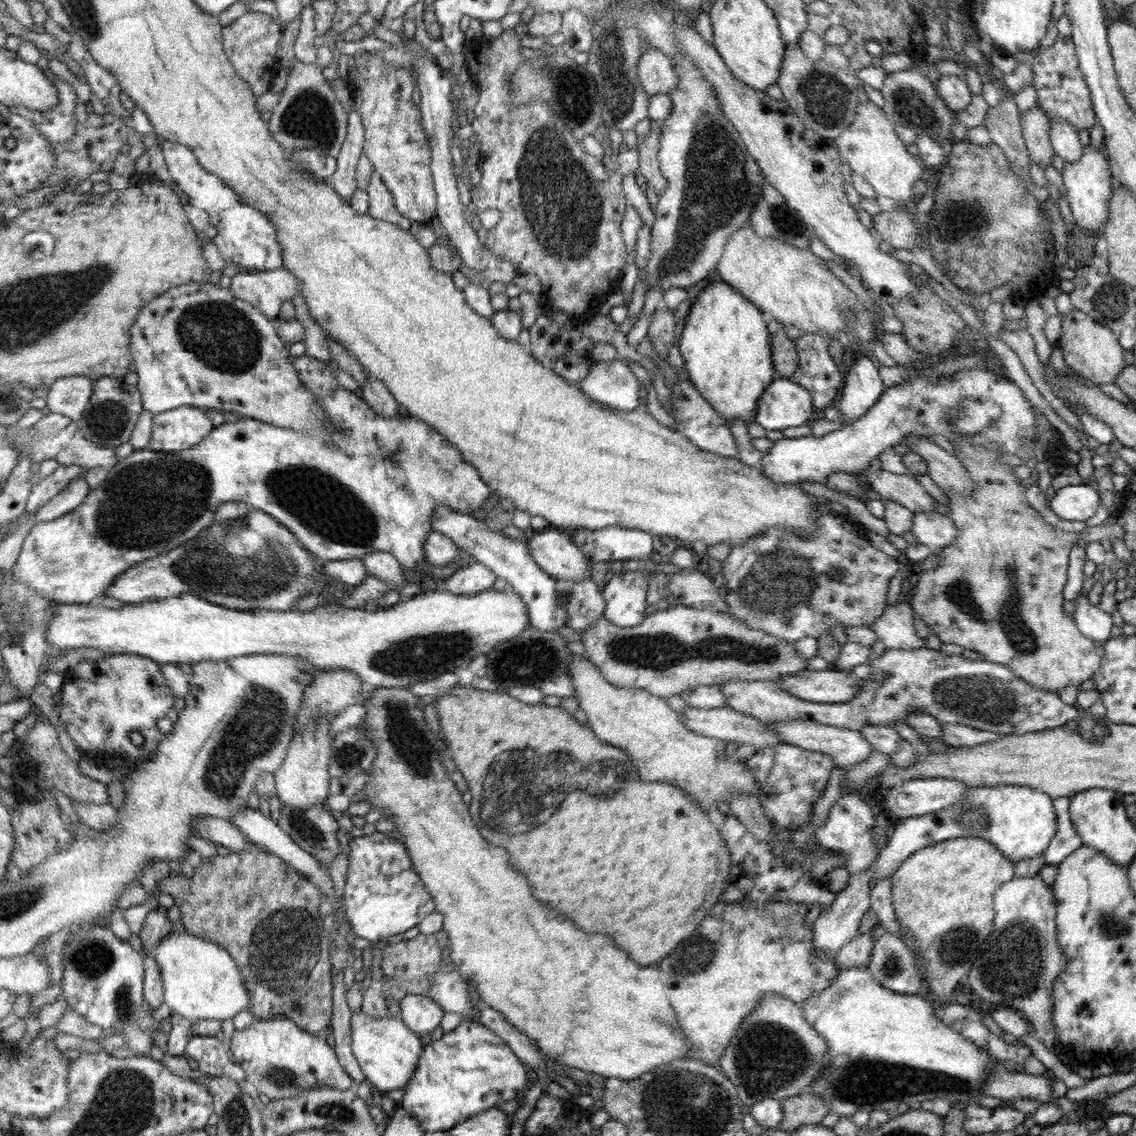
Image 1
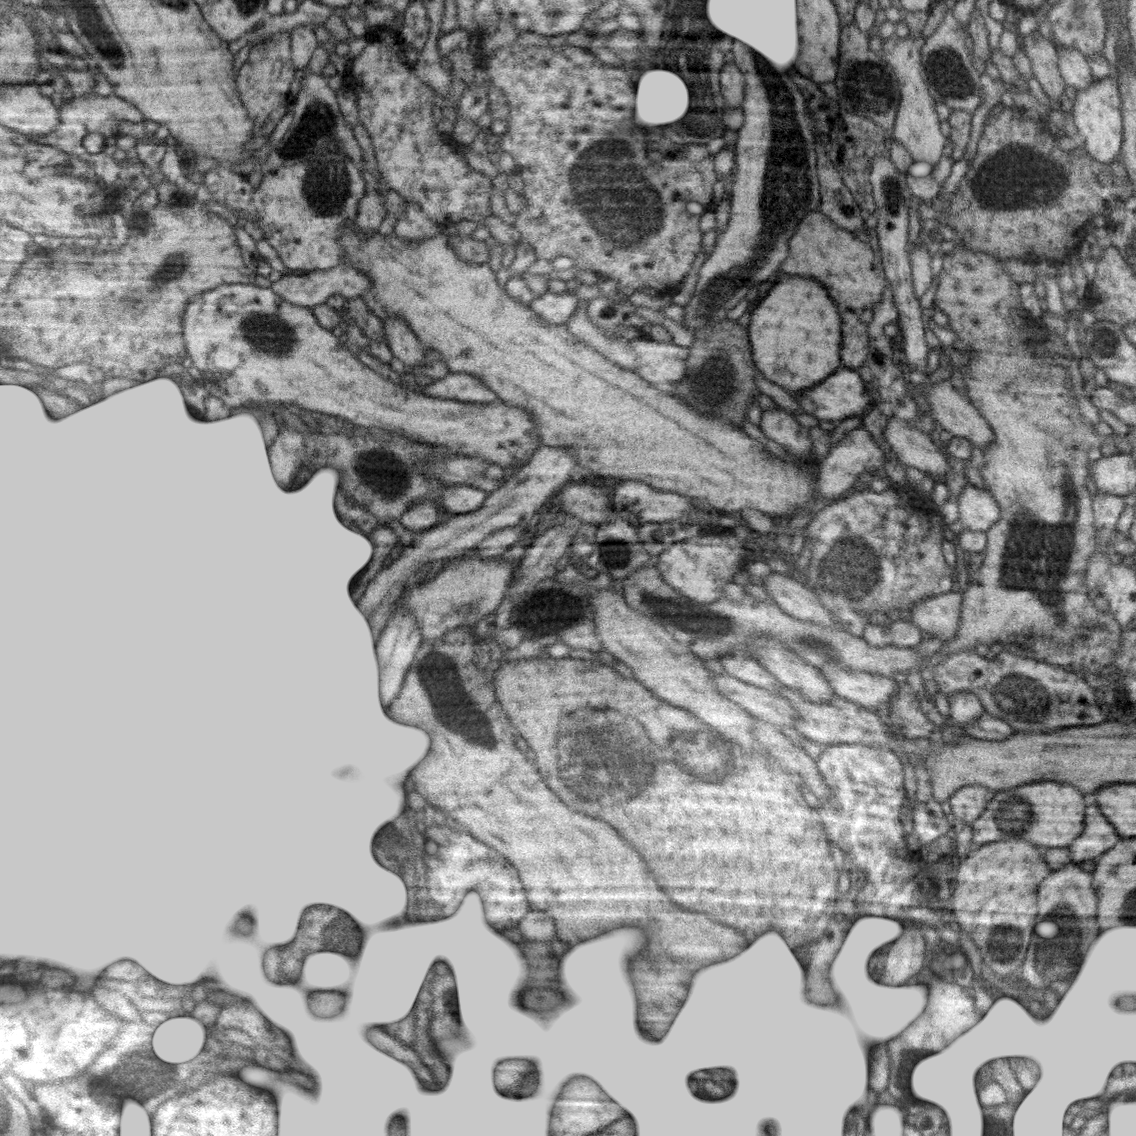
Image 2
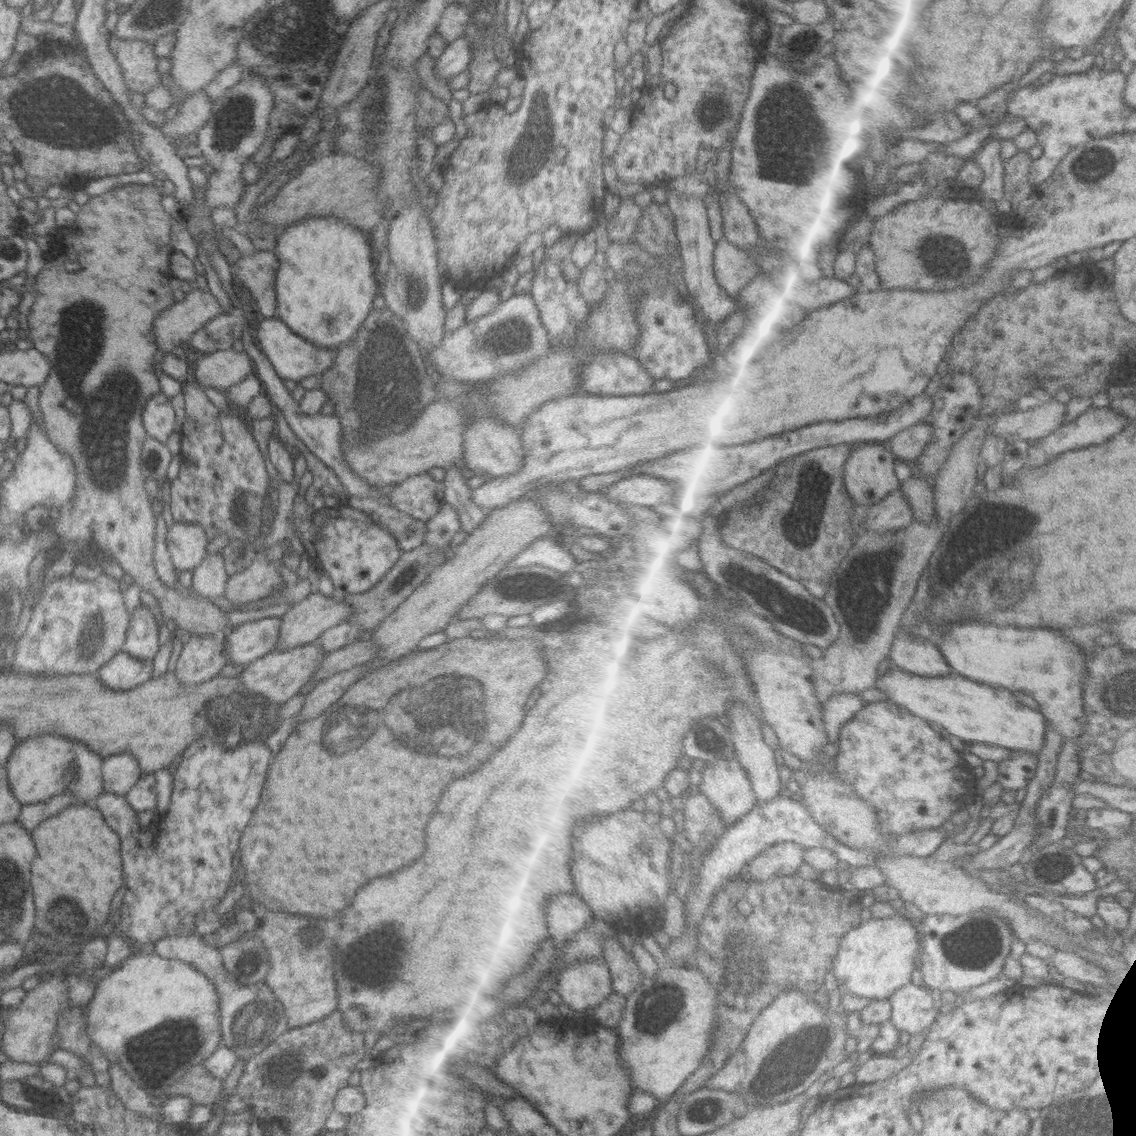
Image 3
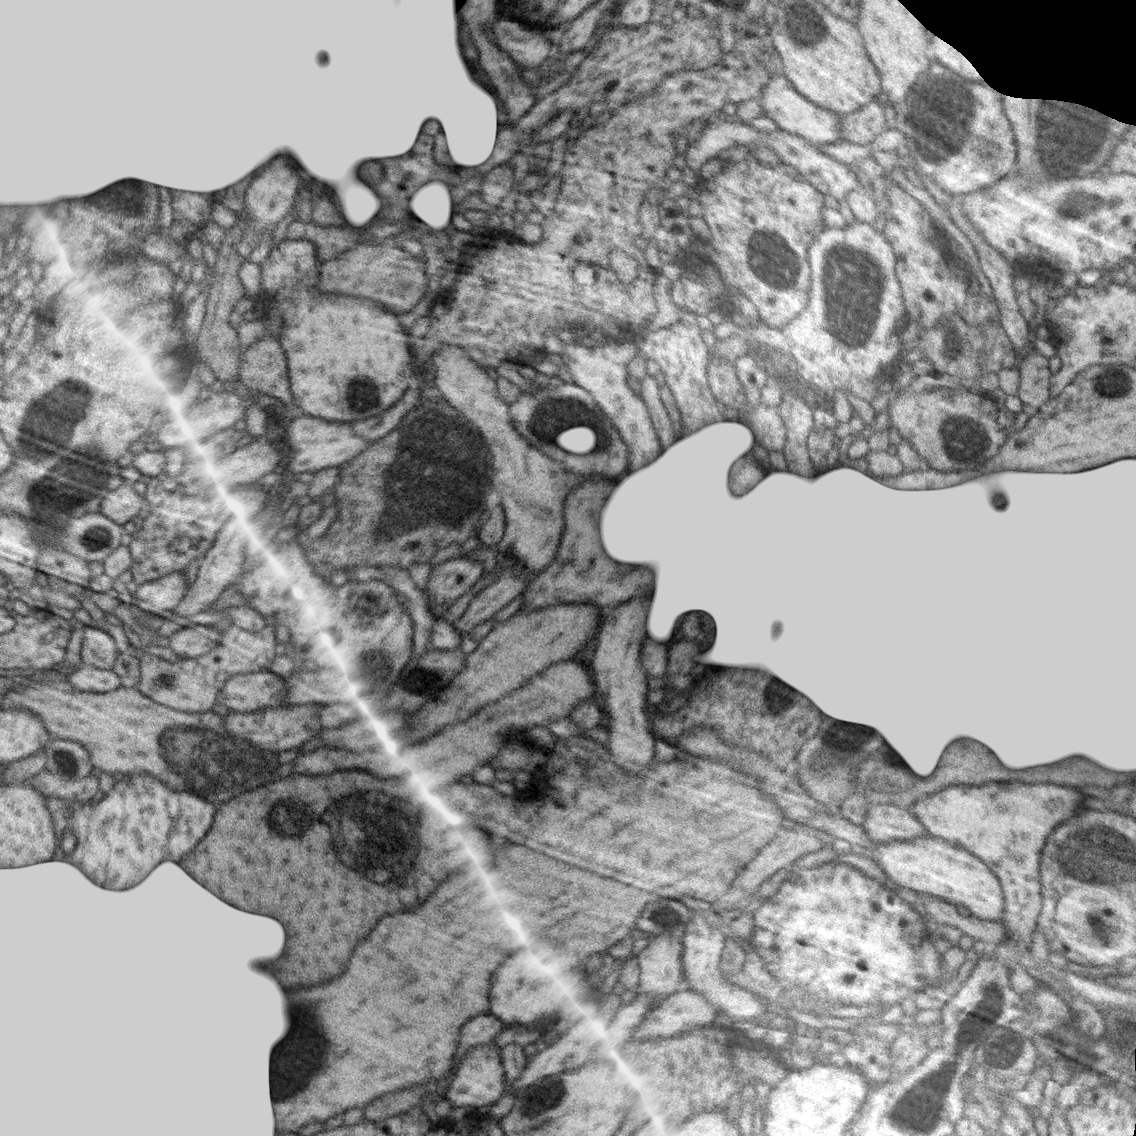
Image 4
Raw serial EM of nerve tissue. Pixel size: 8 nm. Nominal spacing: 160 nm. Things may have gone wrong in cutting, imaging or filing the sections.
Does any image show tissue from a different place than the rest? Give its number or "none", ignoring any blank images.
none

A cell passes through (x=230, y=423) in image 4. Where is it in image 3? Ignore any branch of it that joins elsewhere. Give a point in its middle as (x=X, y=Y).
(x=195, y=308)

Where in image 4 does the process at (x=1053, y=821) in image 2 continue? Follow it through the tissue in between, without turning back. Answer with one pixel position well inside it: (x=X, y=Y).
(x=5, y=736)

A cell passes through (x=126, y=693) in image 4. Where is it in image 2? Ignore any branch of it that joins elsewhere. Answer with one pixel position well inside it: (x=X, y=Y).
(x=1093, y=756)

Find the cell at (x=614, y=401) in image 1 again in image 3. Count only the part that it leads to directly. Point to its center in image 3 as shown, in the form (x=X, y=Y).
(x=506, y=339)

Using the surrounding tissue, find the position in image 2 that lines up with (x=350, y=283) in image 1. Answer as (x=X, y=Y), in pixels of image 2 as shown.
(x=386, y=277)

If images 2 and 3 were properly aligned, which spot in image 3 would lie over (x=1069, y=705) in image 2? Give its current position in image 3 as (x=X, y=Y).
(x=45, y=644)

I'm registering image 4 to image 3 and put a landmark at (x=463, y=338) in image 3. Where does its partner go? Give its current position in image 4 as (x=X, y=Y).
(x=522, y=414)

